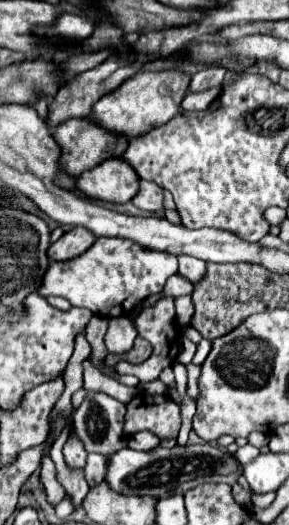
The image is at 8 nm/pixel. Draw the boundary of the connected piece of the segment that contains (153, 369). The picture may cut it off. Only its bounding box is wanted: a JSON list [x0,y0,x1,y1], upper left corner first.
[116,296,180,382]

